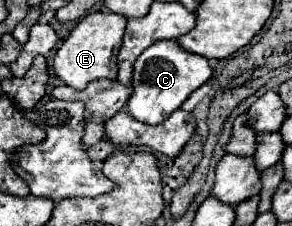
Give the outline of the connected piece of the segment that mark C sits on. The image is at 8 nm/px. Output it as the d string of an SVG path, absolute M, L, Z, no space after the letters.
M176 41L154 43L138 57L134 65L134 93L126 105L126 111L142 123L160 125L160 121L166 121L172 111L180 109L182 103L190 97L190 93L204 85L210 79L210 75L212 67L208 65L208 59L204 59L202 55L192 55L184 51Z

